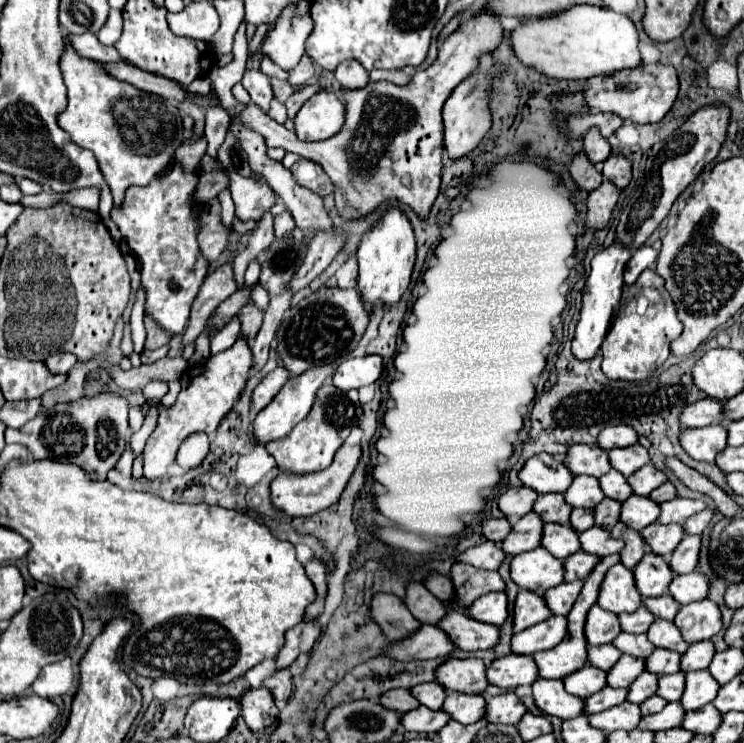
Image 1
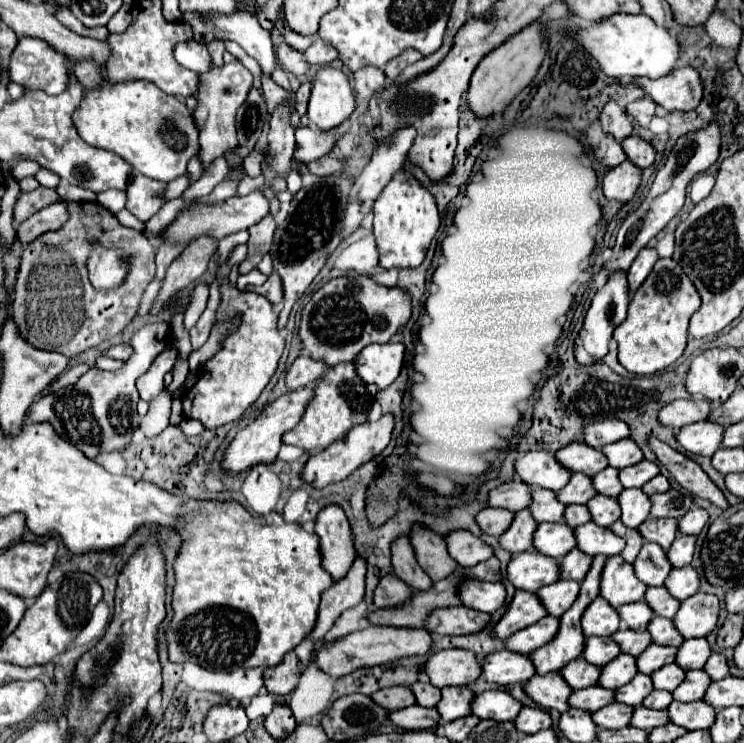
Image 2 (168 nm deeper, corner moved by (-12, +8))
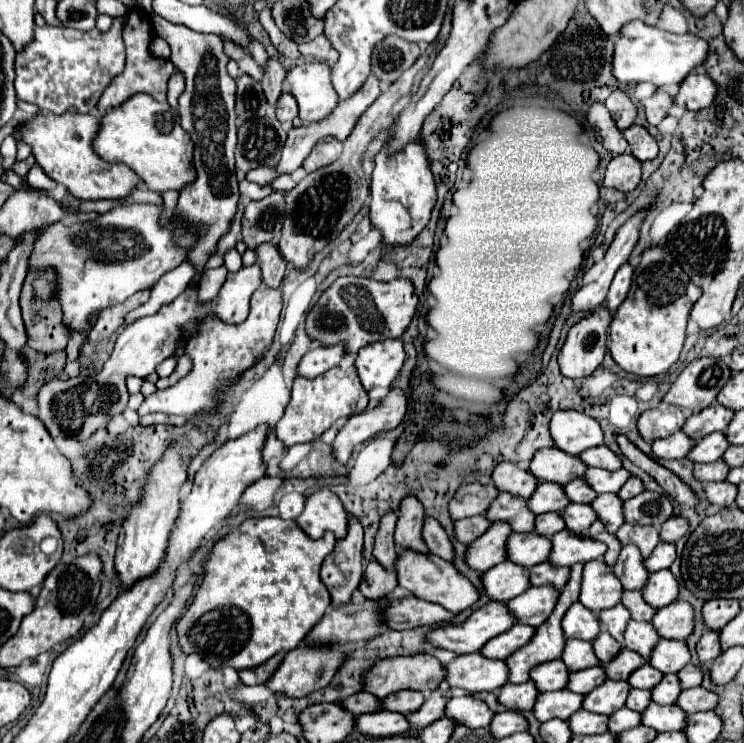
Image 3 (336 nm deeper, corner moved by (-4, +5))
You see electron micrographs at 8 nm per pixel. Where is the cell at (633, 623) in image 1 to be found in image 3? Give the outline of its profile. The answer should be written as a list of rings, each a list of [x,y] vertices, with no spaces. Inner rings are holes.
[[[620,603],[598,613],[600,625],[602,625],[618,643],[624,643],[624,625],[628,623],[628,619],[630,619],[630,613],[628,613],[628,609],[624,609]]]

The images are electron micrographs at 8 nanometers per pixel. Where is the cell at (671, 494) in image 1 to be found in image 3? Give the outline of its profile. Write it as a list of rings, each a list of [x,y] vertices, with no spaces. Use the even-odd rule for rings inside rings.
[[[628,477],[628,481],[622,485],[622,489],[620,489],[616,495],[618,495],[622,501],[626,501],[626,499],[630,499],[630,497],[642,493],[642,491],[644,491],[642,481],[640,481],[638,477]]]

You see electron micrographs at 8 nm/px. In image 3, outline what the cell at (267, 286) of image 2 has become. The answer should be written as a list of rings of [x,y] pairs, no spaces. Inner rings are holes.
[[[260,243],[256,249],[256,257],[258,263],[262,267],[262,281],[268,287],[280,287],[286,271],[288,271],[288,263],[284,261],[282,253],[278,251],[278,245],[274,243]]]

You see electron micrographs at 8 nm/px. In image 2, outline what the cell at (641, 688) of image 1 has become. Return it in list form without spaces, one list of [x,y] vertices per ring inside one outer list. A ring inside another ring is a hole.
[[[636,674],[636,678],[622,688],[616,690],[616,702],[624,702],[630,706],[640,706],[642,700],[654,690],[652,678],[648,674]]]

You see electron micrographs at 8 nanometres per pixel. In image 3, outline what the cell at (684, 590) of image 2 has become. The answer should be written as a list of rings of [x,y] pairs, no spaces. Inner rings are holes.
[[[668,569],[656,571],[648,577],[646,587],[642,589],[642,597],[654,609],[666,607],[666,605],[674,603],[678,597],[678,581],[674,579],[674,575]]]

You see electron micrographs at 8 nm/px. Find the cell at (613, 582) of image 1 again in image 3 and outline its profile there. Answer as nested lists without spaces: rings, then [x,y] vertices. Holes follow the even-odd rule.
[[[588,561],[582,573],[582,591],[580,603],[590,611],[602,611],[620,603],[622,585],[618,577],[612,573],[612,567],[604,565],[604,561]]]

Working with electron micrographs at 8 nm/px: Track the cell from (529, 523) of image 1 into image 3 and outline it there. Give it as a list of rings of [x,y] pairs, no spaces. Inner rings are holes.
[[[492,525],[484,535],[472,541],[464,553],[468,567],[476,571],[488,571],[506,559],[504,539],[508,537],[508,525]]]

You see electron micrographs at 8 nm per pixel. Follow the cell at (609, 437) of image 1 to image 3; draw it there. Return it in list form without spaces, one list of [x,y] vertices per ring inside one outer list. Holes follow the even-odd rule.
[[[558,411],[550,419],[550,435],[554,447],[570,455],[602,445],[602,429],[596,419],[580,411]]]

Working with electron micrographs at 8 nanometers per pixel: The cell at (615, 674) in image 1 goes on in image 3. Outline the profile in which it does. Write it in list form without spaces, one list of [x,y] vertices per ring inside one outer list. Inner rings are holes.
[[[598,665],[598,667],[590,667],[590,669],[584,669],[584,671],[570,673],[564,689],[584,695],[584,693],[590,693],[596,685],[600,685],[600,681],[606,681],[606,677],[604,677],[604,671]]]

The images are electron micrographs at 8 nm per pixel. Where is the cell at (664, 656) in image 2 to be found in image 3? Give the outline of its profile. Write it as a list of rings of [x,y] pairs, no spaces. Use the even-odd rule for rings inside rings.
[[[624,647],[608,663],[600,663],[600,667],[604,669],[604,673],[606,673],[608,679],[626,681],[628,679],[628,673],[632,673],[632,669],[636,669],[636,665],[644,665],[644,663],[648,663],[648,659],[644,659],[638,653],[632,653],[630,649]]]

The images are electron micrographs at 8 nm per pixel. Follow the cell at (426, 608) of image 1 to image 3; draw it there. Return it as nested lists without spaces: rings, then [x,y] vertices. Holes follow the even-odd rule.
[[[388,511],[382,515],[378,533],[374,537],[374,559],[386,569],[394,567],[398,557],[396,543],[394,543],[394,527],[396,527],[396,513]]]

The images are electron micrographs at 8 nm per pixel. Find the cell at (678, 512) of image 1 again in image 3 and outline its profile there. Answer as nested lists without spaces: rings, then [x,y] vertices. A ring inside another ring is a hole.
[[[642,491],[640,495],[626,499],[622,509],[624,509],[624,521],[632,525],[660,527],[666,519],[672,517],[670,497],[652,491]]]

